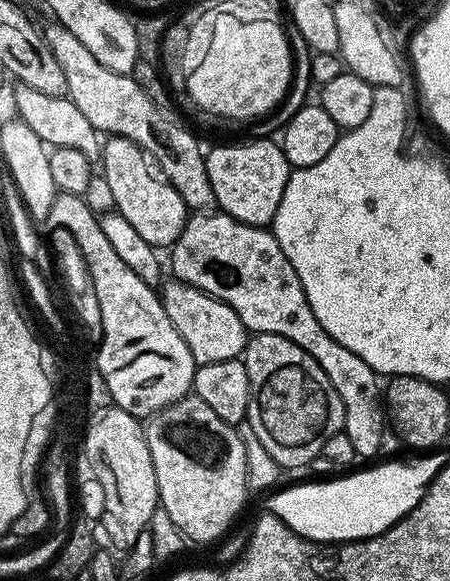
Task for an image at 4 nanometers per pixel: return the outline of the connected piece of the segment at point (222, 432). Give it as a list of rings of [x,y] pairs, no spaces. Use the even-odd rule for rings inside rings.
[[[186,396],[180,398],[177,402],[172,402],[170,406],[165,406],[162,410],[158,410],[144,423],[145,435],[147,436],[147,448],[151,448],[151,464],[155,464],[155,480],[157,481],[157,497],[159,499],[160,509],[167,512],[167,516],[171,516],[171,520],[175,524],[175,528],[181,531],[186,539],[189,538],[193,542],[213,542],[216,538],[221,538],[229,530],[229,525],[236,520],[241,514],[241,509],[245,506],[245,497],[251,493],[249,485],[249,456],[245,452],[245,441],[241,439],[240,433],[234,427],[227,425],[223,420],[219,420],[219,416],[215,416],[215,412],[211,412],[211,408],[207,408],[207,404],[203,404],[203,400],[199,400],[195,396]]]

